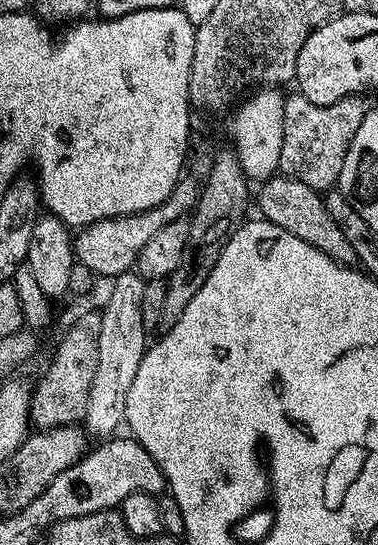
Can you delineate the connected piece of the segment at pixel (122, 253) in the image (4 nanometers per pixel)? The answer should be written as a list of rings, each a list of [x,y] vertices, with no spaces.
[[[189,174],[182,175],[177,185],[171,190],[171,194],[163,204],[155,206],[146,212],[136,212],[130,216],[116,216],[114,220],[100,220],[94,224],[88,224],[73,236],[73,254],[76,263],[82,264],[87,270],[93,272],[94,277],[109,276],[116,278],[122,273],[130,271],[136,265],[139,254],[167,222],[184,220],[192,213],[197,200],[201,196],[202,185],[195,177]]]

